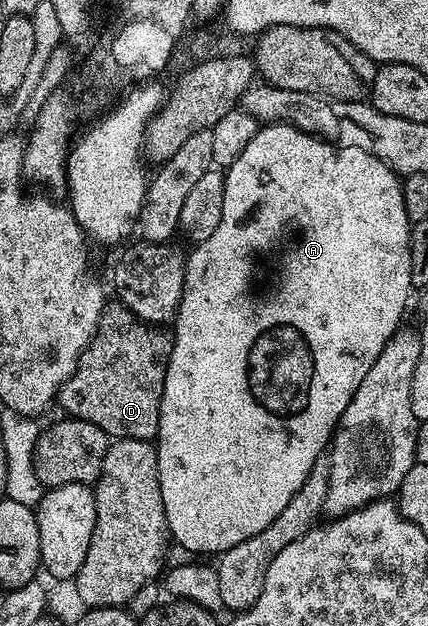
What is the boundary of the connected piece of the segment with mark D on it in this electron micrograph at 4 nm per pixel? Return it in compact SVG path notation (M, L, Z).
M122 307L119 310L119 313L107 312L103 316L100 322L100 335L95 336L92 347L84 350L80 355L78 369L58 388L56 401L57 404L62 404L63 414L79 417L81 421L88 423L96 423L96 427L100 427L111 438L131 437L132 439L153 442L158 436L164 379L168 371L170 356L174 350L174 342L169 332L154 331L154 334L150 334L151 330L146 328L147 330L142 329L138 333L138 353L118 353L117 347L114 345L110 345L106 349L106 341L112 340L114 333L130 333L136 324L136 318L129 309Z

